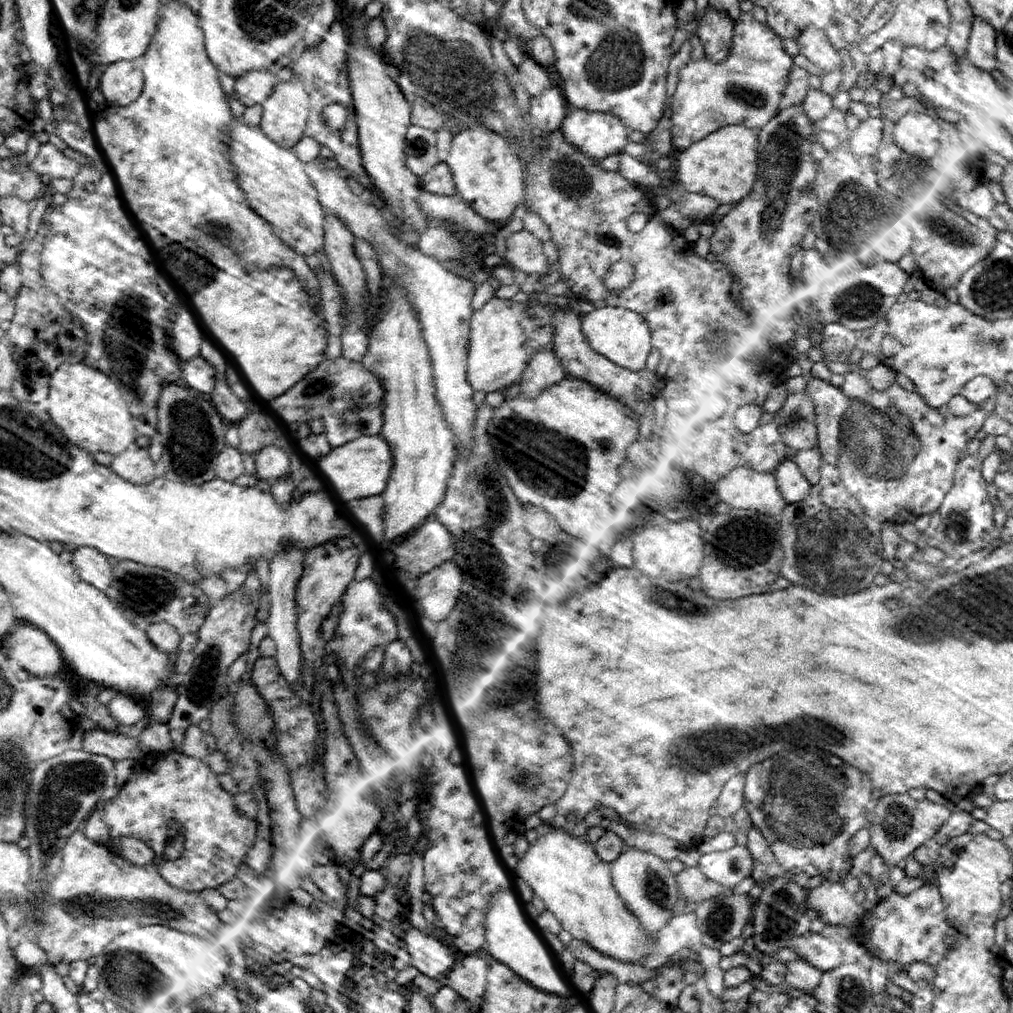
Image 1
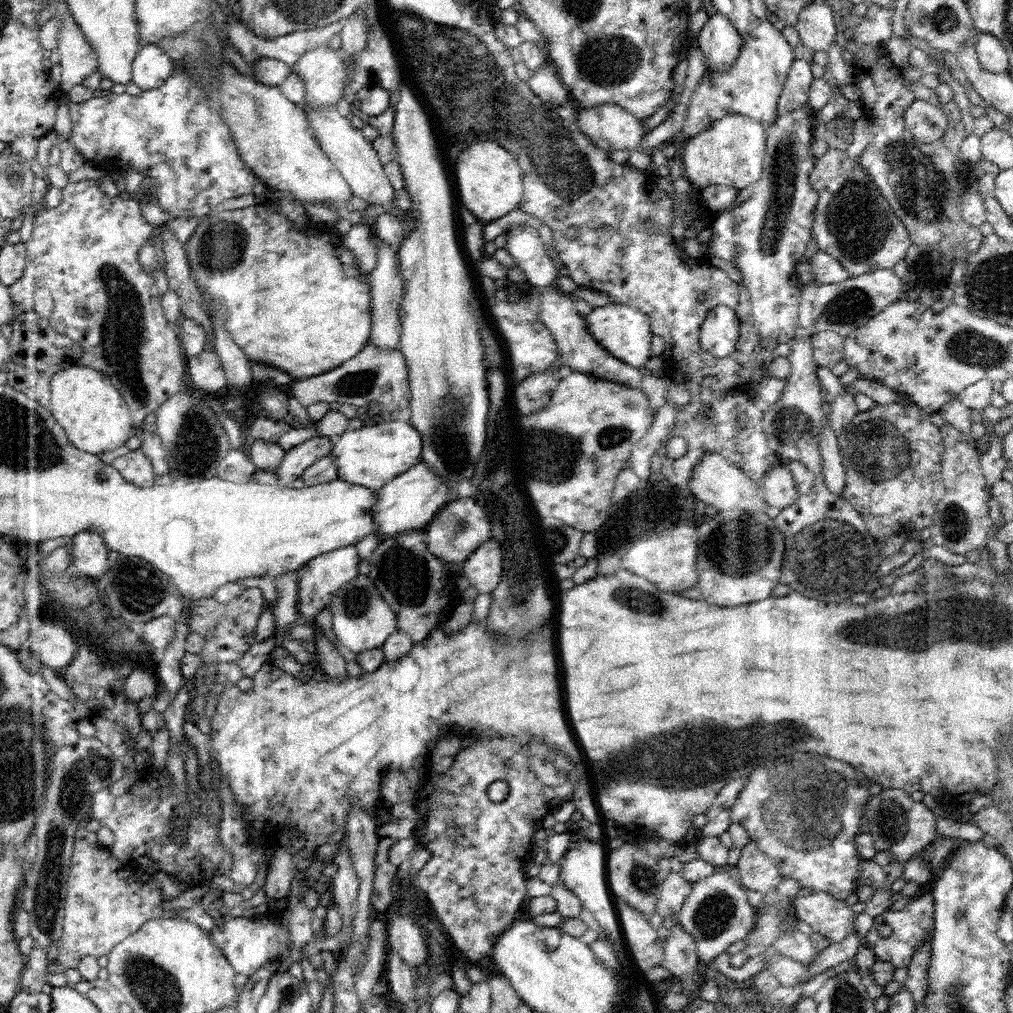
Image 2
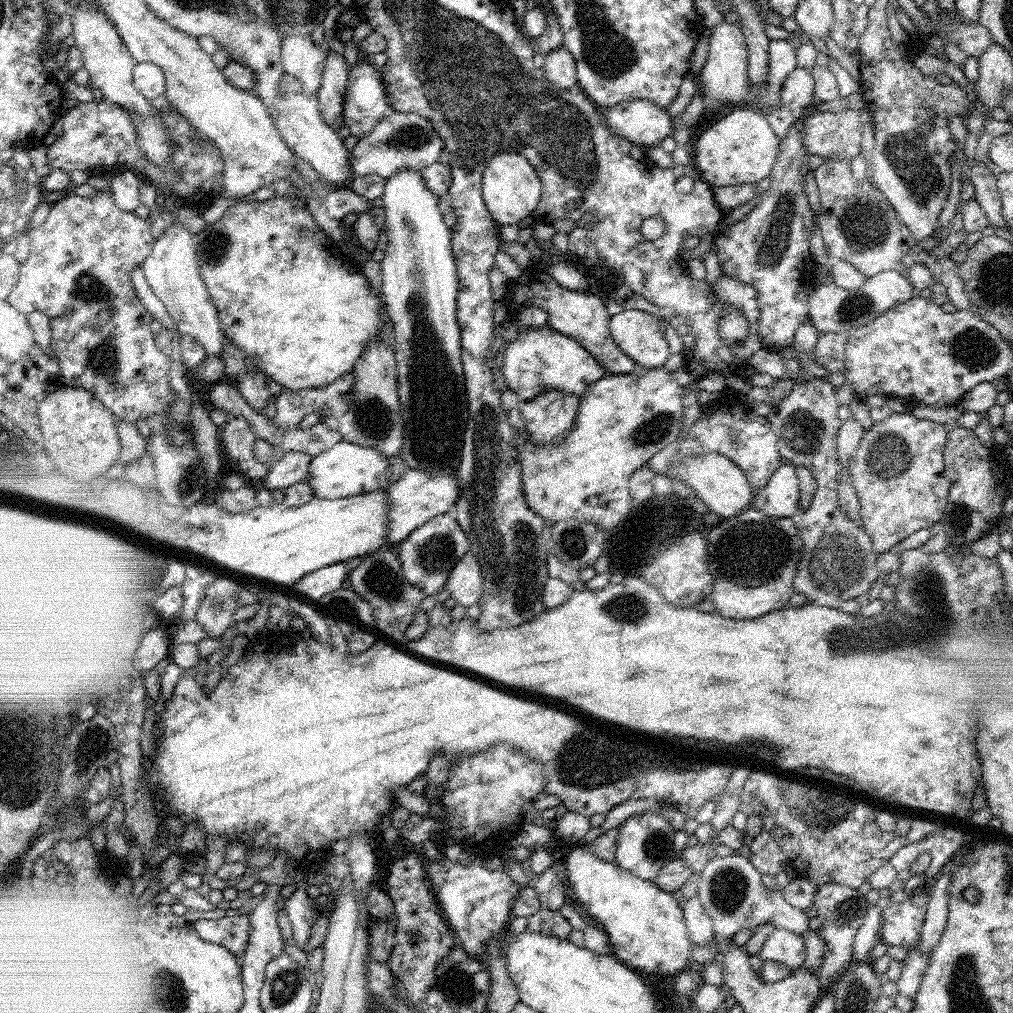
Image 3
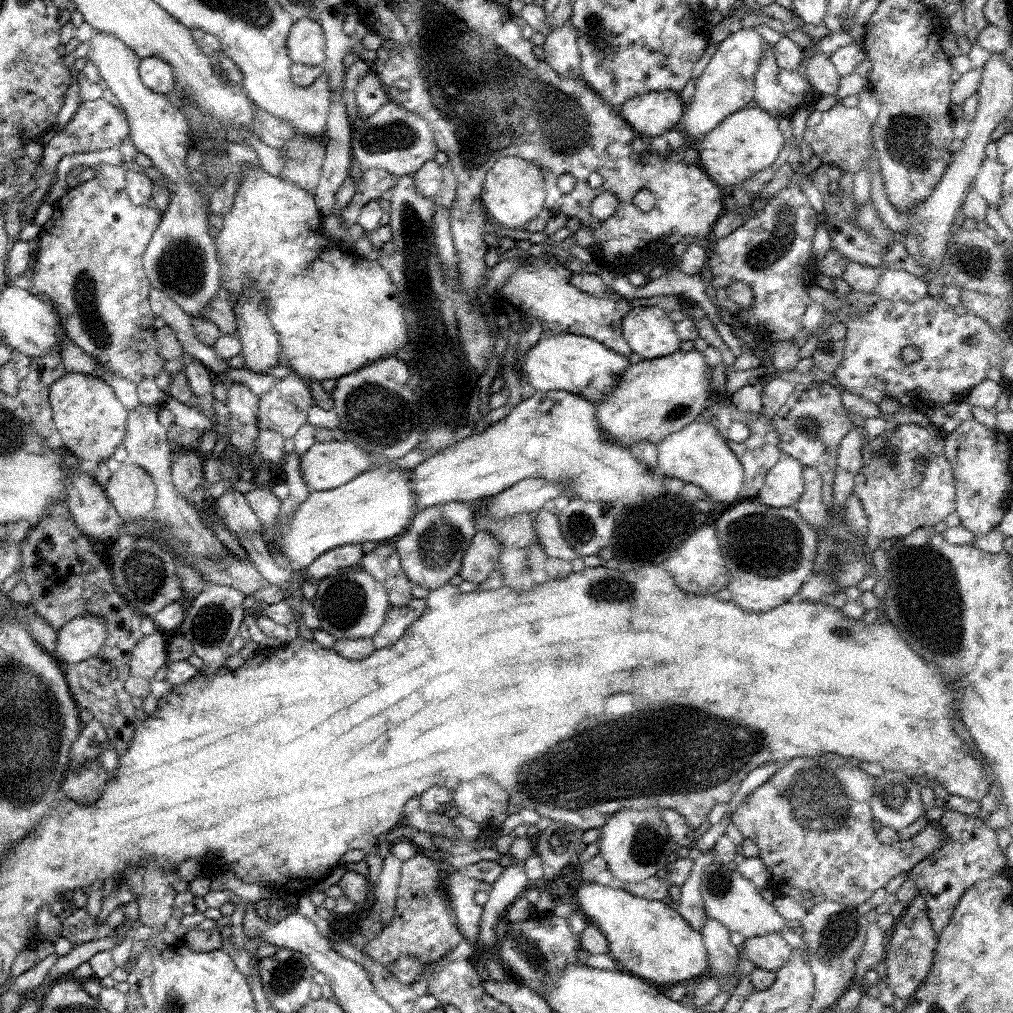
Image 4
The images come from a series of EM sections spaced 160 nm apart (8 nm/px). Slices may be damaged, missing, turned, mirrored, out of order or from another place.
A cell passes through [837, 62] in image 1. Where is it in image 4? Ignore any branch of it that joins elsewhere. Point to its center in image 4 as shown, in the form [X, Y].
[810, 0]

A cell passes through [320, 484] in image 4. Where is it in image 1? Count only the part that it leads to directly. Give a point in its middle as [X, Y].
[363, 468]

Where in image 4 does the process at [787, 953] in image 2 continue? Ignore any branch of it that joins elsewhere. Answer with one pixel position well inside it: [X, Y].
[729, 898]

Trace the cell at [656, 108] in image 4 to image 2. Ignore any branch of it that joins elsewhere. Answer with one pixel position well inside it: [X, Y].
[611, 128]

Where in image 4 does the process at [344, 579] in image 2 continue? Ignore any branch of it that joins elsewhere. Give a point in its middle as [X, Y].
[346, 557]

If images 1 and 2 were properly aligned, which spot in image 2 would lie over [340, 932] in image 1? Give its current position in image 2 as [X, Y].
[334, 940]

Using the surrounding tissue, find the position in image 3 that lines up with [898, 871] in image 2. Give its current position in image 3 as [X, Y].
[907, 852]

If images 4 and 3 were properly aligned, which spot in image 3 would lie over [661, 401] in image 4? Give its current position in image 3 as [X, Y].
[658, 409]

